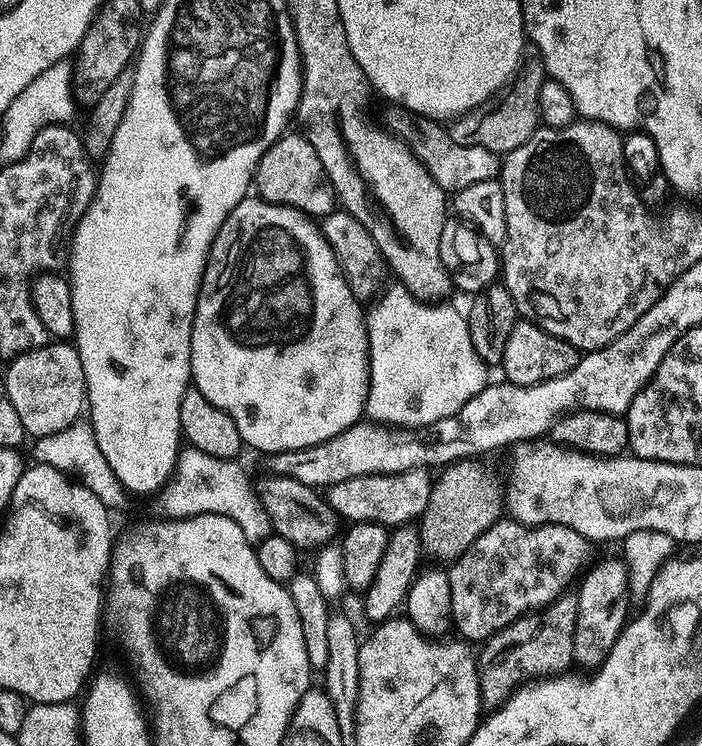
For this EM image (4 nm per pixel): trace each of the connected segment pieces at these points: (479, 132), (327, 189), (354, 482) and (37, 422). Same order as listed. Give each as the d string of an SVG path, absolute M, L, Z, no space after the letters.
M538 58L525 59L507 85L506 91L499 97L500 105L477 122L476 129L466 136L467 143L482 146L497 154L507 154L522 146L522 142L526 142L536 133L537 128L541 127L538 94L542 91L545 78L543 62Z
M285 134L273 142L266 154L262 154L256 167L254 192L261 200L296 208L305 216L313 218L327 216L338 204L332 183L328 180L314 146L310 146L310 142L302 134Z
M414 468L401 472L384 474L366 474L358 478L346 478L346 482L338 482L327 489L326 496L330 508L344 522L374 522L385 526L408 526L419 521L426 510L426 502L430 502L430 490L433 477L429 469Z
M71 343L43 344L13 358L7 368L8 373L2 376L2 382L29 437L58 434L58 430L66 430L66 426L85 415L88 383L82 370L82 358Z

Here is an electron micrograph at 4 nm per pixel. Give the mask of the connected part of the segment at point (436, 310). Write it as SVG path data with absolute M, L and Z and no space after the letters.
M399 282L393 283L393 285L393 288L386 289L384 293L381 291L379 295L371 301L371 304L373 303L372 309L369 307L366 312L366 323L368 325L368 403L366 405L366 416L369 421L375 422L377 425L391 426L396 430L427 428L429 424L433 424L436 420L457 415L461 406L463 406L467 400L474 398L474 394L478 394L483 388L487 388L490 383L490 377L488 377L490 368L489 365L483 364L476 356L474 342L470 342L468 321L465 313L461 311L461 309L459 312L458 309L451 308L450 305L444 304L448 302L429 302L423 300Z

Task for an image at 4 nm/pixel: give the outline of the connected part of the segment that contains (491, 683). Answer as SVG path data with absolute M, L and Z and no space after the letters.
M565 594L554 602L520 616L510 626L483 641L478 652L480 698L485 705L499 706L508 699L525 678L541 674L560 674L574 664L574 626L578 618L575 595Z

